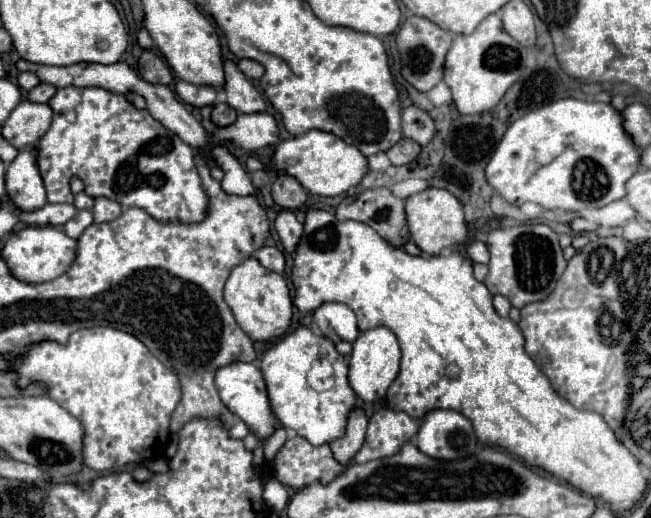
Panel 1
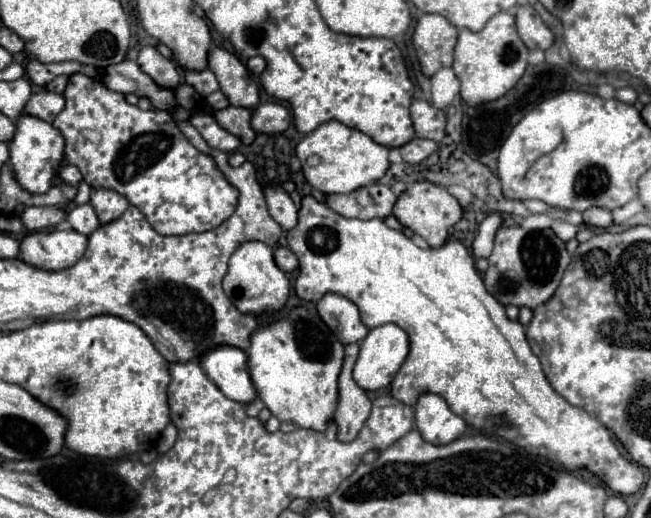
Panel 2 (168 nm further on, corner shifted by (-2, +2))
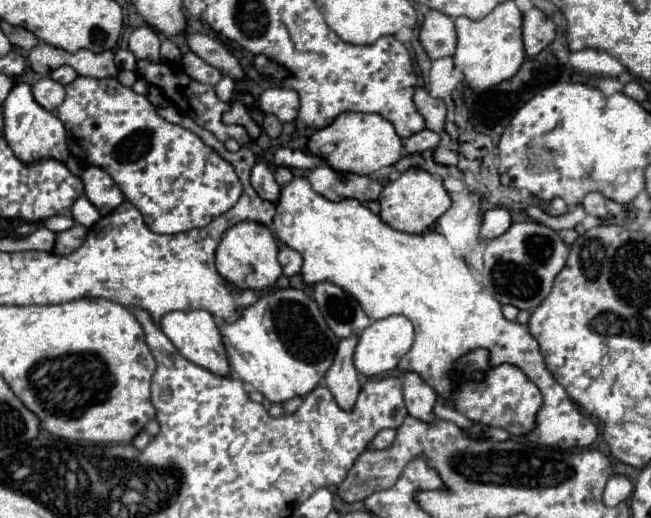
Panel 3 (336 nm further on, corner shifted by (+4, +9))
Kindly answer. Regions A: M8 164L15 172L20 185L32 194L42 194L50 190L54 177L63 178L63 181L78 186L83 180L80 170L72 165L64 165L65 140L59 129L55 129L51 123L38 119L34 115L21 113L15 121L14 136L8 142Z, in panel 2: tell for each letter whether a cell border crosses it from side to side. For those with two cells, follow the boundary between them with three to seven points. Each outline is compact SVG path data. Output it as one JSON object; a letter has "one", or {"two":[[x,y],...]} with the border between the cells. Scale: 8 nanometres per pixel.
{"A":"one"}

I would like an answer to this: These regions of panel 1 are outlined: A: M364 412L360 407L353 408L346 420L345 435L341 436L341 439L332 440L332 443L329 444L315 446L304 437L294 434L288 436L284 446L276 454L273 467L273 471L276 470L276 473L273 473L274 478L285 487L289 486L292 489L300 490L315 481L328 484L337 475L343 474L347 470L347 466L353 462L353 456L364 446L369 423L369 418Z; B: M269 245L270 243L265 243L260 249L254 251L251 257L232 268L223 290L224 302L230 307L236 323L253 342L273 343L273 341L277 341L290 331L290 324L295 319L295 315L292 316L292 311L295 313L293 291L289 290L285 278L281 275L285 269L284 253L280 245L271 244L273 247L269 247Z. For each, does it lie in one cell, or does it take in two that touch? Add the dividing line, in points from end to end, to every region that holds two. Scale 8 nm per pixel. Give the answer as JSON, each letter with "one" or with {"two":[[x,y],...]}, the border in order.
{"A":{"two":[[329,444],[334,458],[346,466]]},"B":{"two":[[250,258],[255,258],[266,268],[280,274]]}}

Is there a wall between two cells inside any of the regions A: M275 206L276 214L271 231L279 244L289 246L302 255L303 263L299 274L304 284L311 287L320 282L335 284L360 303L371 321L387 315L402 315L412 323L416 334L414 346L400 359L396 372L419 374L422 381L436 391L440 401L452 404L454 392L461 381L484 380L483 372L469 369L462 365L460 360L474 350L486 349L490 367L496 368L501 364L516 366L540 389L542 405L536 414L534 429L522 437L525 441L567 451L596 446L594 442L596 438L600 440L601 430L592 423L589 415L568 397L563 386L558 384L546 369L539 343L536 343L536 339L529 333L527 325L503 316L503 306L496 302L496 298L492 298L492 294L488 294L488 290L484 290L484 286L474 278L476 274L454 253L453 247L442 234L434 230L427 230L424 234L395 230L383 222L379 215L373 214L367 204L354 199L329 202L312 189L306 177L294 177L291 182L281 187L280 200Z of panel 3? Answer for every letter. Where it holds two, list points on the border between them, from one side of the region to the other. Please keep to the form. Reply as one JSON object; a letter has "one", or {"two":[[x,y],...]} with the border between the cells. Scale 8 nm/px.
{"A":"one"}

